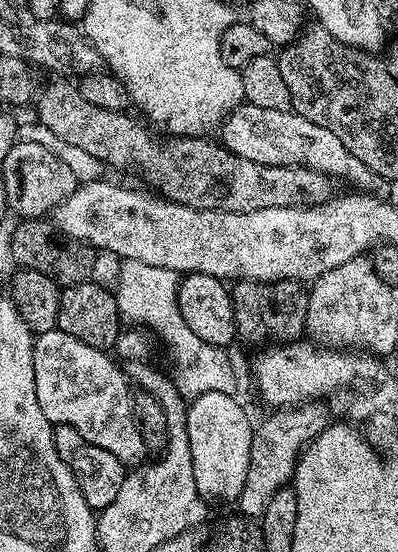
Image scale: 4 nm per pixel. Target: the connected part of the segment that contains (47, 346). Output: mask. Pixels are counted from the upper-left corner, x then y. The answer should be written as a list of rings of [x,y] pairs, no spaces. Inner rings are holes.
[[[58,328],[38,335],[33,348],[33,380],[37,384],[37,404],[41,404],[45,420],[55,426],[77,428],[77,432],[81,432],[85,440],[113,452],[113,456],[117,456],[117,460],[121,460],[124,466],[134,468],[140,465],[149,453],[143,443],[139,424],[135,422],[134,408],[131,406],[133,390],[129,379],[121,369],[120,363],[115,363],[111,356],[108,351],[93,348],[77,340],[77,336],[69,336],[69,332]]]

